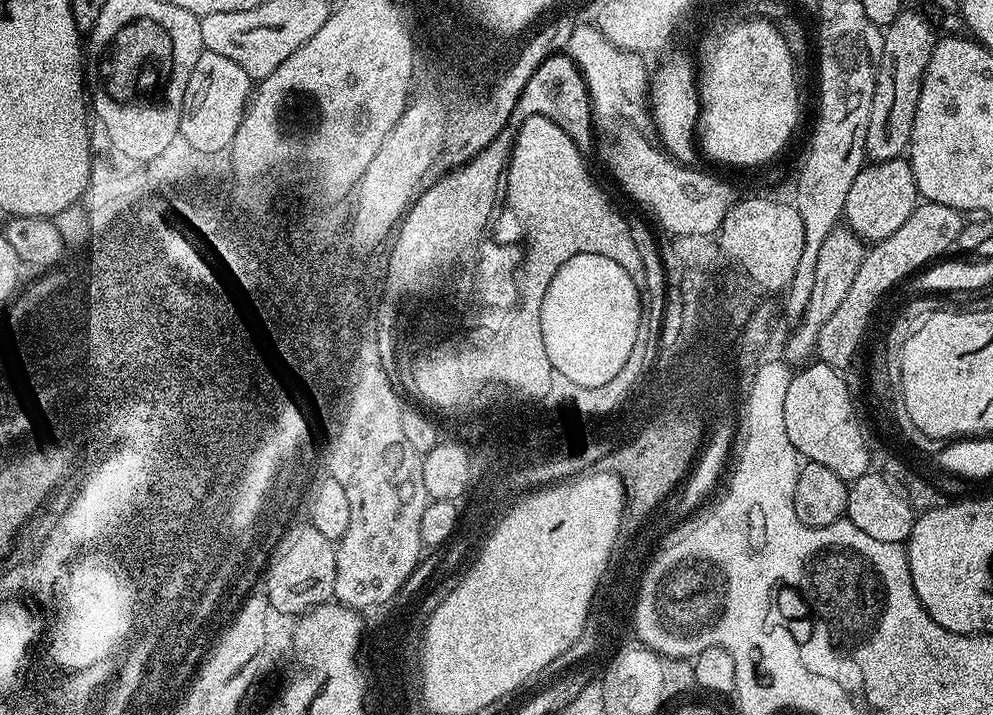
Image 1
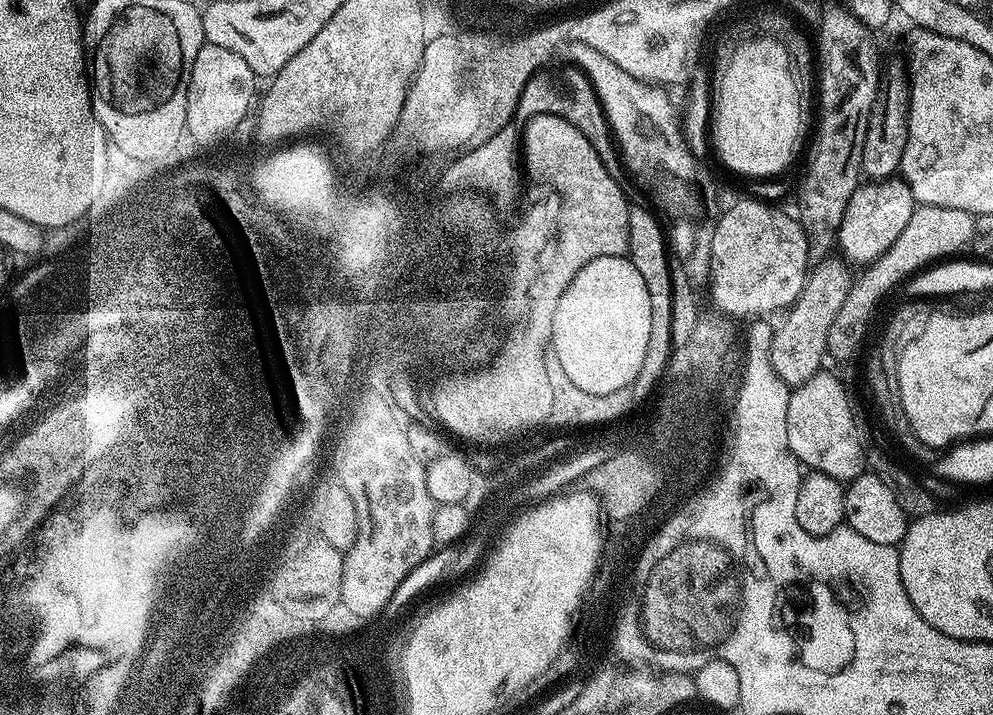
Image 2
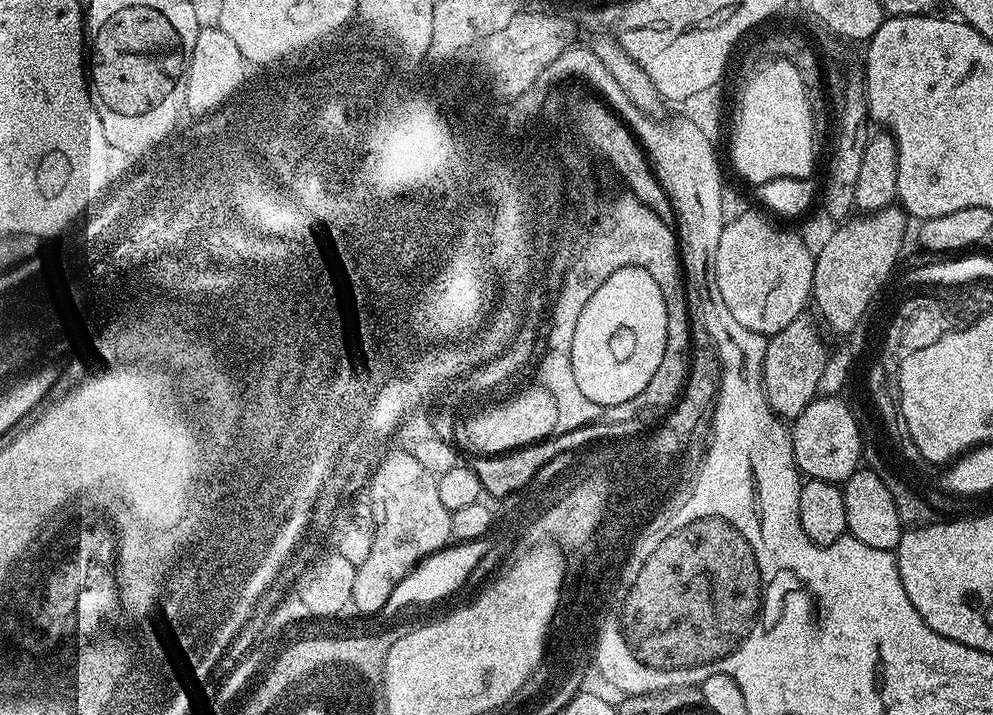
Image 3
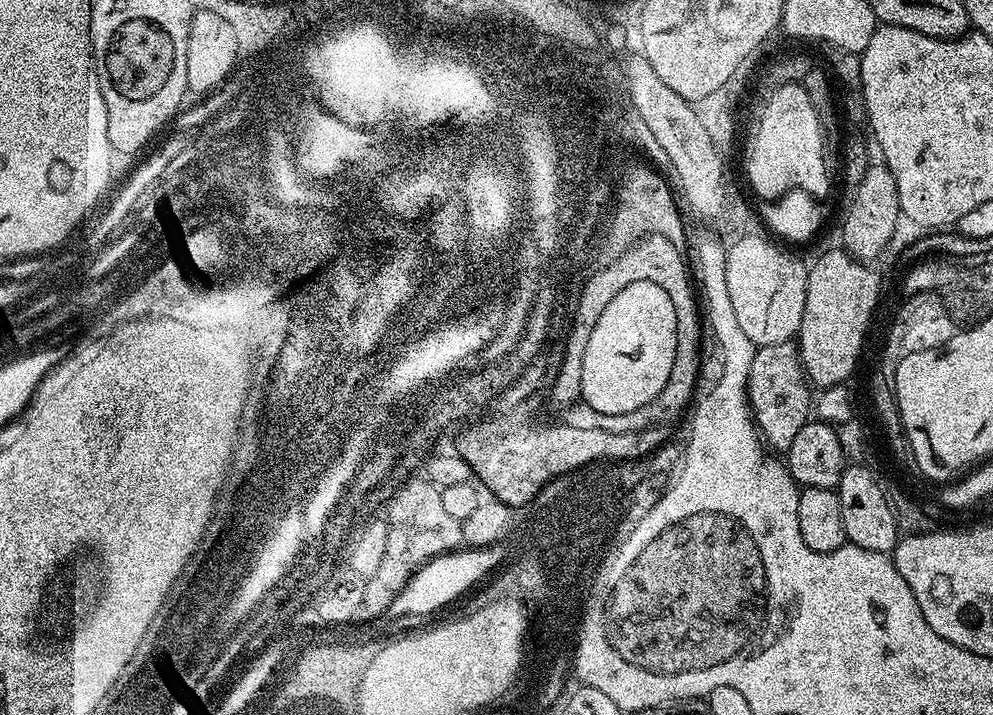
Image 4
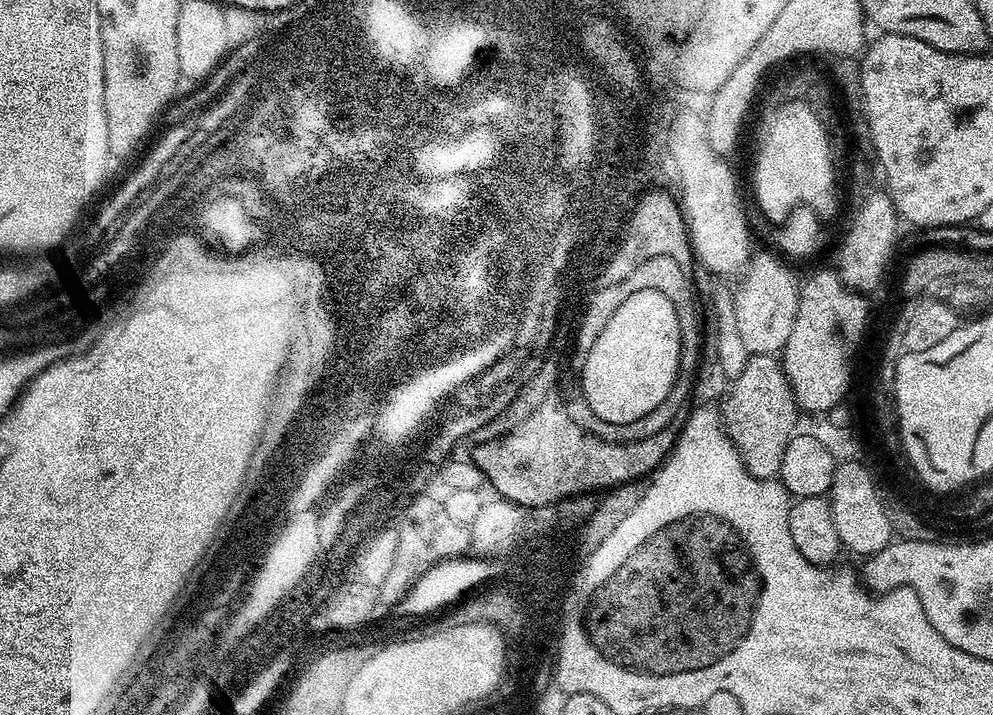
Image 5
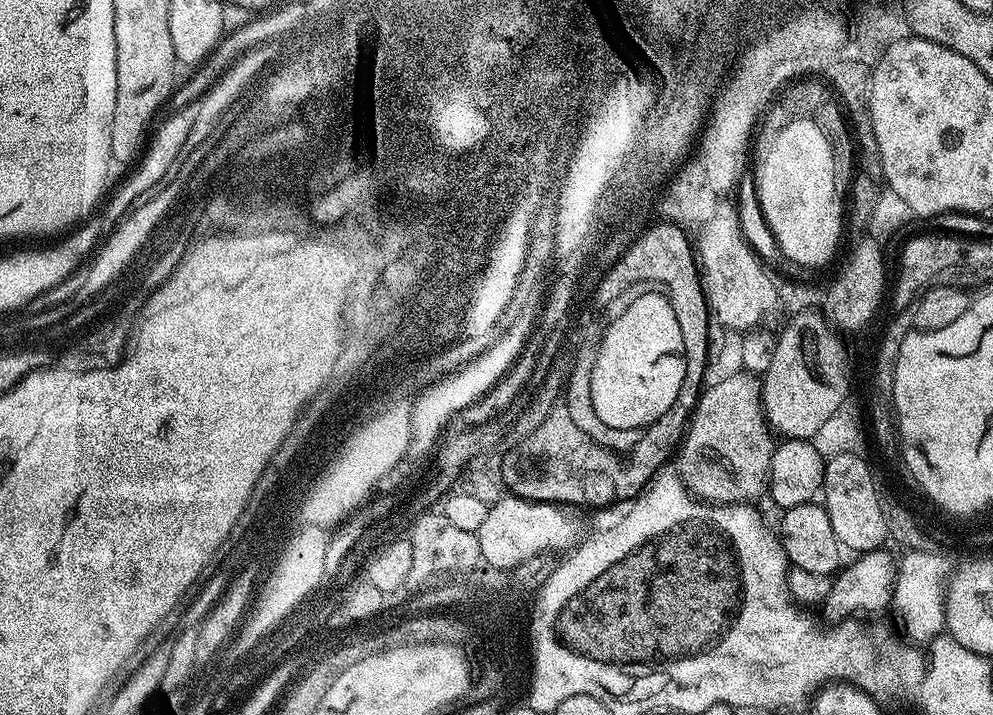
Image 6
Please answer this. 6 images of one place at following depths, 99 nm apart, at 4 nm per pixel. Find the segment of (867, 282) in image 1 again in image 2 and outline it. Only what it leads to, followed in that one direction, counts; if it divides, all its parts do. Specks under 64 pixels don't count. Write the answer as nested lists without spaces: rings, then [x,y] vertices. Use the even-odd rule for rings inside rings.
[[[922,204],[910,214],[910,222],[906,222],[906,230],[890,246],[890,250],[878,260],[863,269],[864,272],[855,277],[852,289],[846,294],[846,302],[842,302],[842,310],[838,310],[834,323],[830,326],[828,346],[854,346],[865,343],[868,336],[868,323],[880,304],[880,299],[895,284],[903,285],[913,274],[949,258],[955,257],[971,240],[977,239],[975,230],[976,217],[966,210],[953,210],[951,206],[930,206]]]

